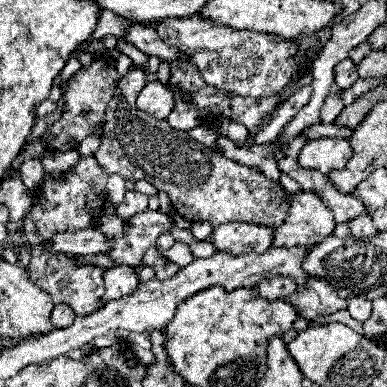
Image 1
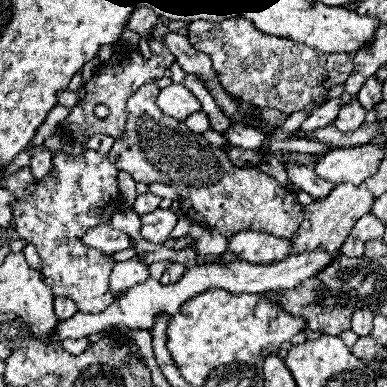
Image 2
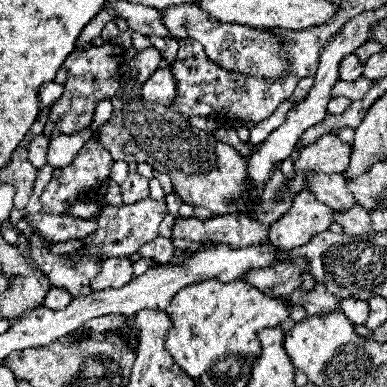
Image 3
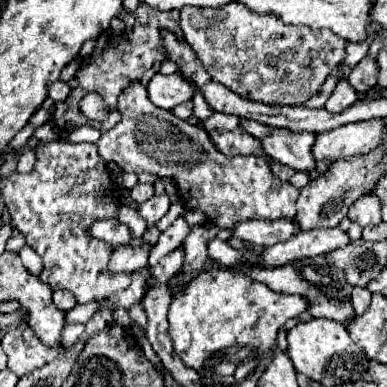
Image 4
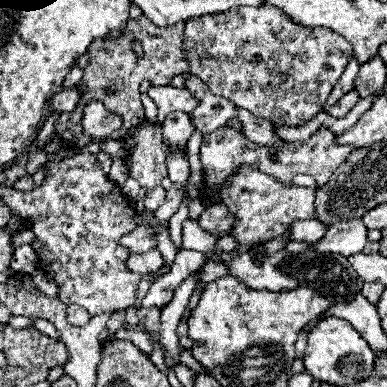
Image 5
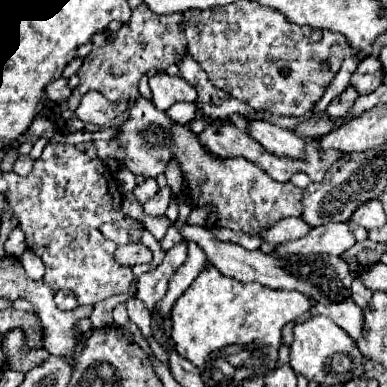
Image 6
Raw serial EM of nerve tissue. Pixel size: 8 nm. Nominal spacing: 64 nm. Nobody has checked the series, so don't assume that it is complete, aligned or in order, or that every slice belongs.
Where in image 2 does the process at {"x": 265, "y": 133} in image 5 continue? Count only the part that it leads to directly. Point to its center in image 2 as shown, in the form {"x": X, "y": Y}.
{"x": 305, "y": 177}

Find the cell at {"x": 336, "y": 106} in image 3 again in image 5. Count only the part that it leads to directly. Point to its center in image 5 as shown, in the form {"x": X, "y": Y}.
{"x": 346, "y": 104}

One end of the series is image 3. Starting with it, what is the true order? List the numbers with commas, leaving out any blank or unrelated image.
3, 1, 2, 4, 6, 5

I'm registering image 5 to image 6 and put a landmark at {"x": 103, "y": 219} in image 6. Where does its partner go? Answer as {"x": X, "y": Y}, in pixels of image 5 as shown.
{"x": 110, "y": 230}

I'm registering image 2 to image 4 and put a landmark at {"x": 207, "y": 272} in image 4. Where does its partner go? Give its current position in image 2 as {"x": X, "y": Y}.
{"x": 211, "y": 286}

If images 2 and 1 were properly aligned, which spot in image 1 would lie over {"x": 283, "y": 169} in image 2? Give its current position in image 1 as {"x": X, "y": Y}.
{"x": 269, "y": 159}

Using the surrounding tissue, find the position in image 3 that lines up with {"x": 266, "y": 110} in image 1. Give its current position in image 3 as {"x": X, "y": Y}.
{"x": 273, "y": 103}

